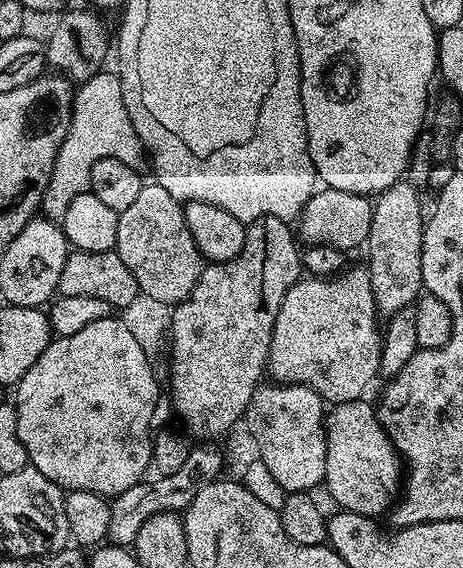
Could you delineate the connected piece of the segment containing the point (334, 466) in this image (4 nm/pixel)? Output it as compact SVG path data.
M366 399L345 401L325 414L326 423L326 480L328 491L338 504L339 509L347 509L365 517L377 518L382 508L385 510L399 496L404 485L404 462L392 442L378 422L378 415L373 404Z

